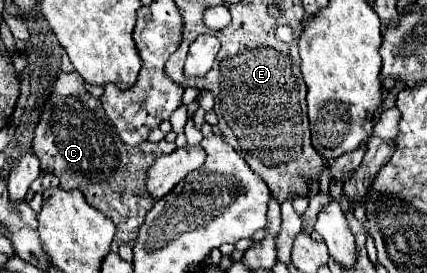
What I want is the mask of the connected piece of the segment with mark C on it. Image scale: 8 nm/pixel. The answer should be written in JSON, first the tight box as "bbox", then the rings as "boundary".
{"bbox":[33,72,175,242],"boundary":[[[57,72],[53,92],[47,96],[41,118],[33,138],[33,154],[41,162],[41,170],[55,174],[61,180],[63,190],[81,190],[85,200],[109,216],[117,226],[119,242],[135,242],[137,232],[145,220],[145,214],[153,206],[145,190],[145,178],[149,166],[163,154],[175,150],[175,142],[143,142],[137,148],[125,146],[117,138],[113,122],[103,112],[101,100],[93,98],[85,90],[85,80],[77,74]]]}

